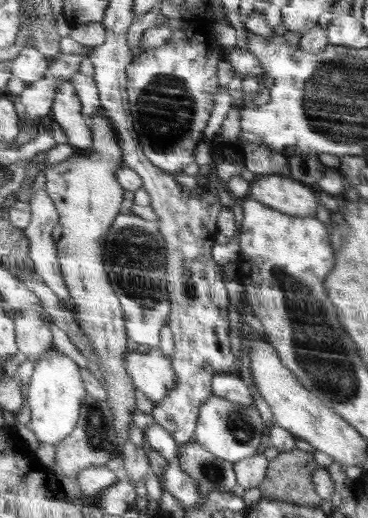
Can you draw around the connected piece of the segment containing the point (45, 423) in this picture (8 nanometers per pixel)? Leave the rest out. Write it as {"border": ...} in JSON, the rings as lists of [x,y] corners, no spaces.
{"border":[[[61,351],[34,361],[33,376],[27,388],[27,406],[31,412],[28,428],[40,442],[56,446],[75,430],[83,411],[83,403],[88,396],[79,371],[76,361]]]}

